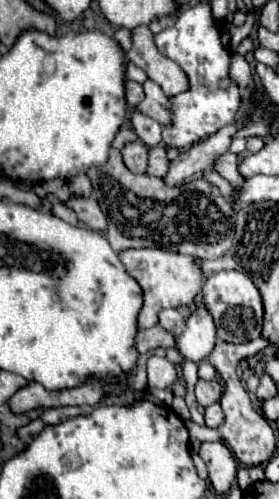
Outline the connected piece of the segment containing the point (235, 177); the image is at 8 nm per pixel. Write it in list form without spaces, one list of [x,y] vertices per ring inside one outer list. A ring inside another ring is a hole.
[[[227,153],[227,155],[223,155],[223,157],[215,163],[215,169],[217,169],[225,179],[231,181],[234,190],[234,198],[237,200],[243,183],[243,179],[238,173],[237,155],[235,155],[235,153]]]

